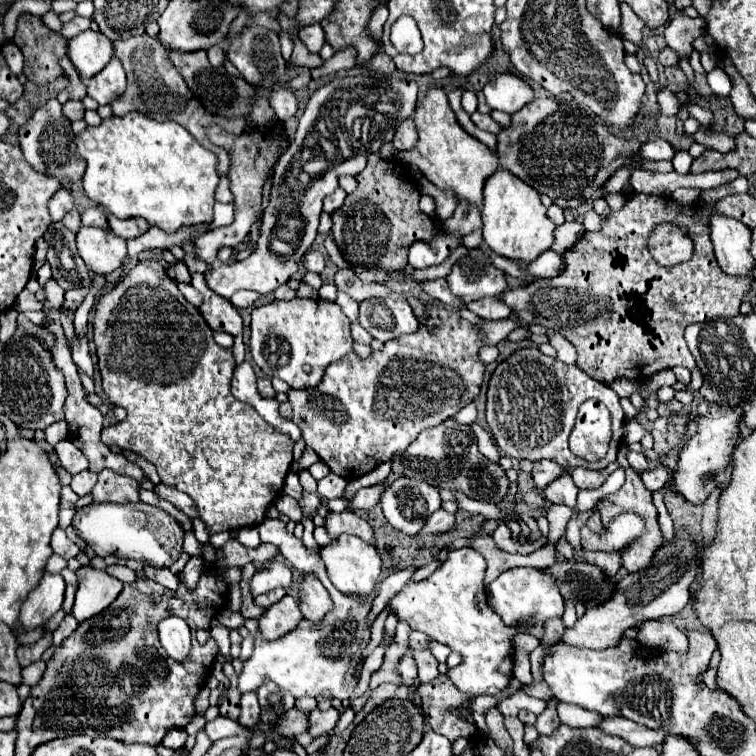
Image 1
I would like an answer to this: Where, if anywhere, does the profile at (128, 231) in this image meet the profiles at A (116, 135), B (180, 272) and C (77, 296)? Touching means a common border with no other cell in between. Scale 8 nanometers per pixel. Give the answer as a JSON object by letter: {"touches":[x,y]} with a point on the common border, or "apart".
{"A":{"touches":[130,217]},"B":"apart","C":"apart"}

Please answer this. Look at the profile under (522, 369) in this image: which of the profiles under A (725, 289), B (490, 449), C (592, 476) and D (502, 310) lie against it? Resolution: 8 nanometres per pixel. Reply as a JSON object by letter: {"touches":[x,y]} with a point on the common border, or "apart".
{"A":{"touches":[590,375]},"B":{"touches":[492,437]},"C":{"touches":[593,469]},"D":"apart"}

